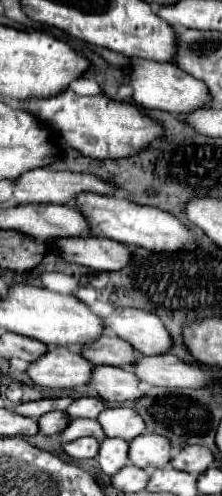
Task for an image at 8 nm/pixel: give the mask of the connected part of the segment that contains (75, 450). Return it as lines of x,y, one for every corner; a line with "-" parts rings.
78,438
74,442
64,444
64,452
74,460
96,458
98,450
100,450
100,442
96,438

